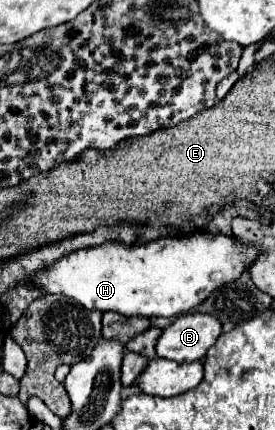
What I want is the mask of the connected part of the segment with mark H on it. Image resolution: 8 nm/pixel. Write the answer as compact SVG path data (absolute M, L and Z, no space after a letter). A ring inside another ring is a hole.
M194 233L190 237L162 237L142 245L122 245L104 243L90 249L80 249L56 261L52 267L36 273L32 277L34 285L46 293L62 293L74 297L90 311L116 311L126 317L176 317L198 307L214 289L240 277L258 257L258 251L242 247L236 237Z

